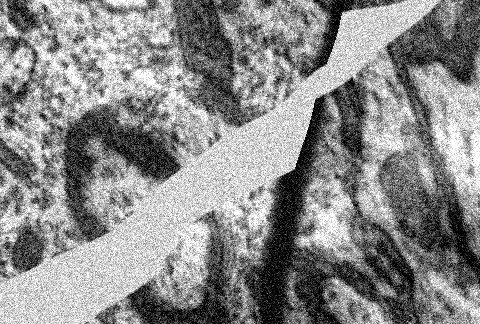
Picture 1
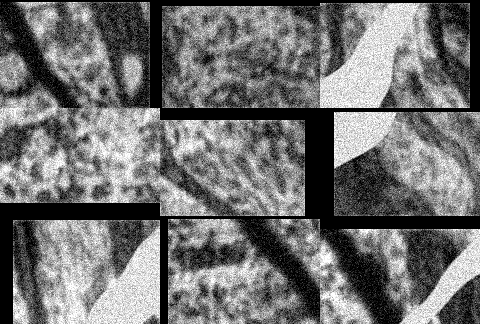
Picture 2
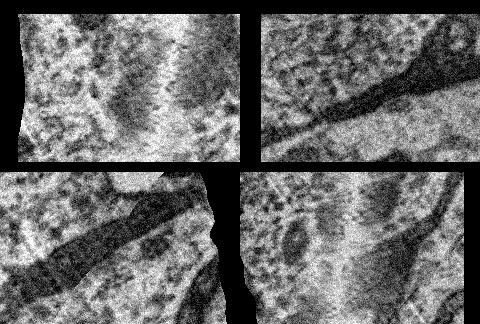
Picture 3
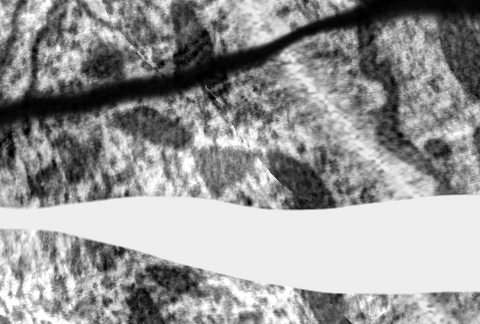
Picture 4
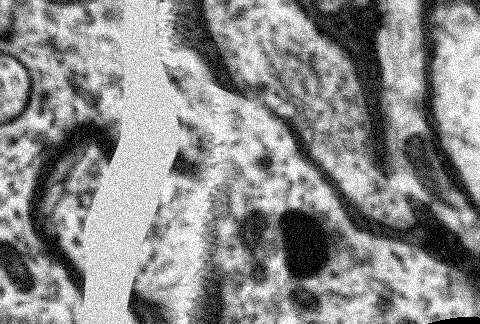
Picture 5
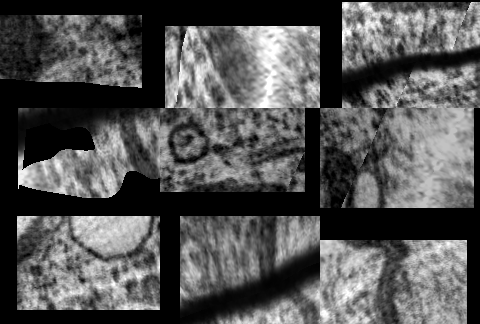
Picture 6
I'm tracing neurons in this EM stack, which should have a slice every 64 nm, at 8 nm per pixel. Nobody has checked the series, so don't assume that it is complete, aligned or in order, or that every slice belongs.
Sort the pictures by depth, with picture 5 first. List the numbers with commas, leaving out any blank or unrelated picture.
5, 1, 3, 2, 6, 4

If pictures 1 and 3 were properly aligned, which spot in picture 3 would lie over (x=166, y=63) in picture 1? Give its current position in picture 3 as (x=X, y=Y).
(x=59, y=227)

